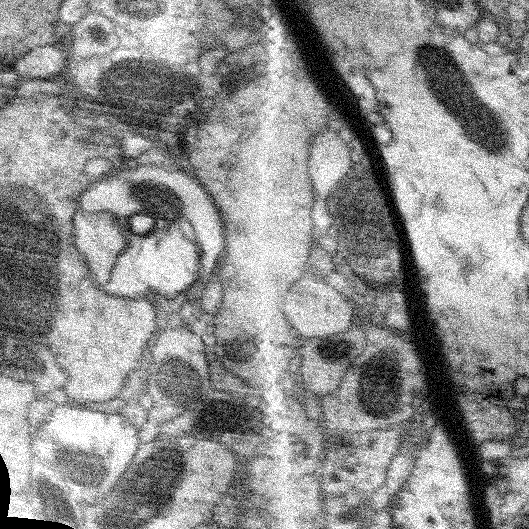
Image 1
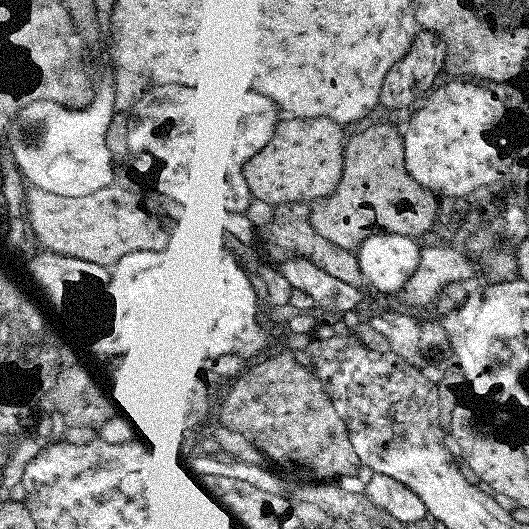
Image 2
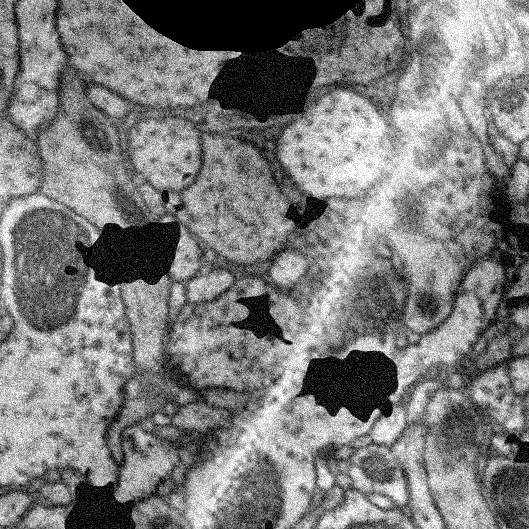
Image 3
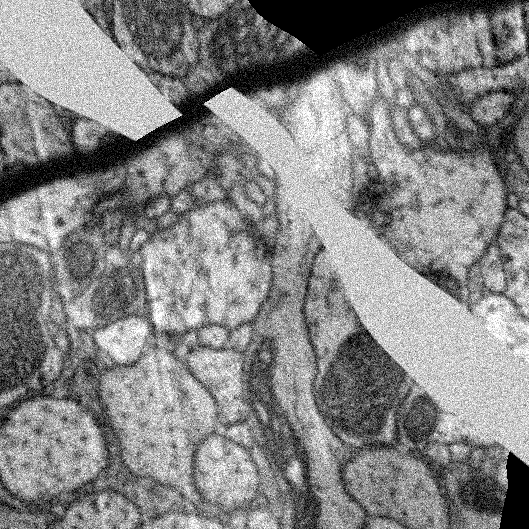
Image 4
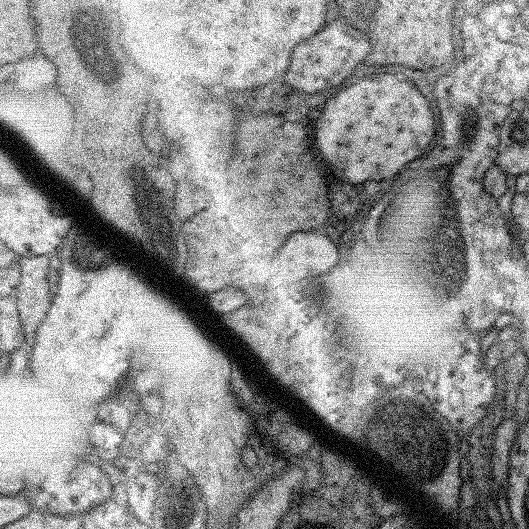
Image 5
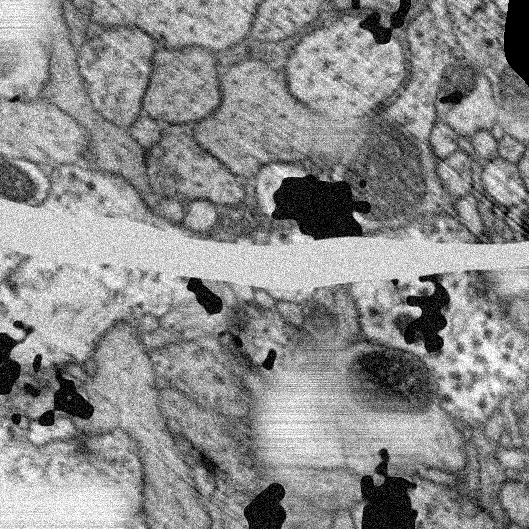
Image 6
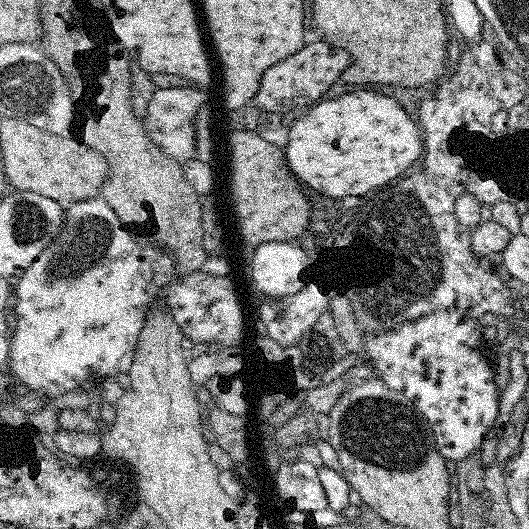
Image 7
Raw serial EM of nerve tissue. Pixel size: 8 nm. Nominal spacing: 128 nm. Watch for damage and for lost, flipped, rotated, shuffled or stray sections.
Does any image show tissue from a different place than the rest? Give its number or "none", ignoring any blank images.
1

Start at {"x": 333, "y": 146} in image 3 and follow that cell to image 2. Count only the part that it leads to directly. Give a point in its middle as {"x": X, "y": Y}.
{"x": 466, "y": 136}

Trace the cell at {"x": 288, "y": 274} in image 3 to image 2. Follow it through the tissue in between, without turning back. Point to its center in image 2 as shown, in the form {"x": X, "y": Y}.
{"x": 389, "y": 261}

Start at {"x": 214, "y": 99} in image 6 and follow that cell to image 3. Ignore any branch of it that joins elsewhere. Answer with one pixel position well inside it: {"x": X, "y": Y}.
{"x": 168, "y": 152}

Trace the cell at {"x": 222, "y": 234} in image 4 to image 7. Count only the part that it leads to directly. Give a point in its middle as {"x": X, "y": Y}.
{"x": 83, "y": 308}

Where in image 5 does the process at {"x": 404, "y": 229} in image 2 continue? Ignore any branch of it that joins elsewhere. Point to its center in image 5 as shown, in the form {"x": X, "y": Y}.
{"x": 272, "y": 190}

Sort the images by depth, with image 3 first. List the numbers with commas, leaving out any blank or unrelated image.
3, 4, 5, 7, 6, 2

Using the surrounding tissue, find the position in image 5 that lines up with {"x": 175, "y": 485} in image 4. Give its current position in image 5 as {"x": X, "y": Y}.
{"x": 242, "y": 113}

